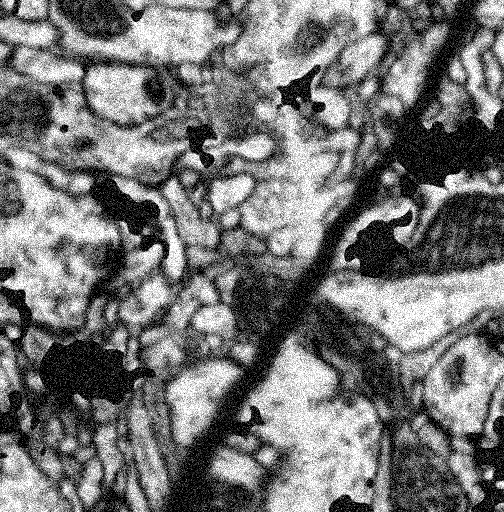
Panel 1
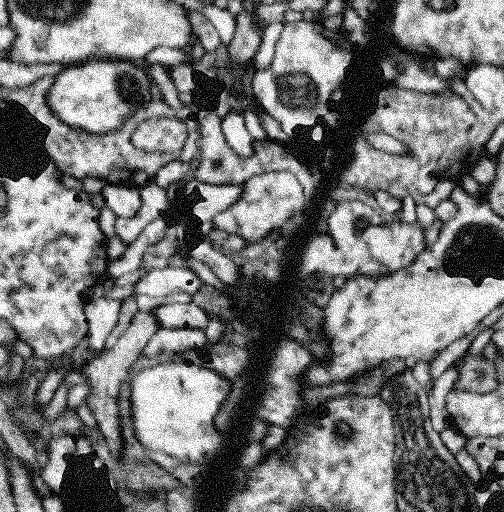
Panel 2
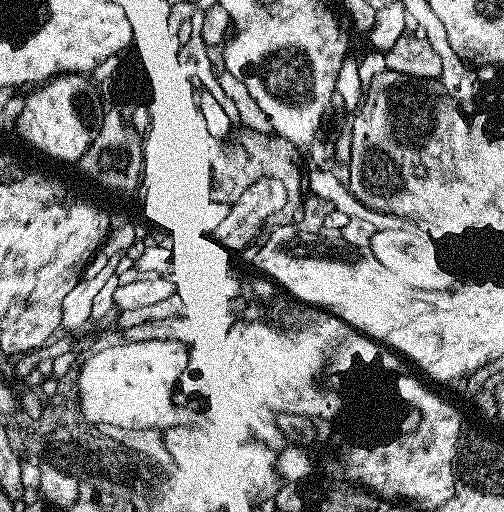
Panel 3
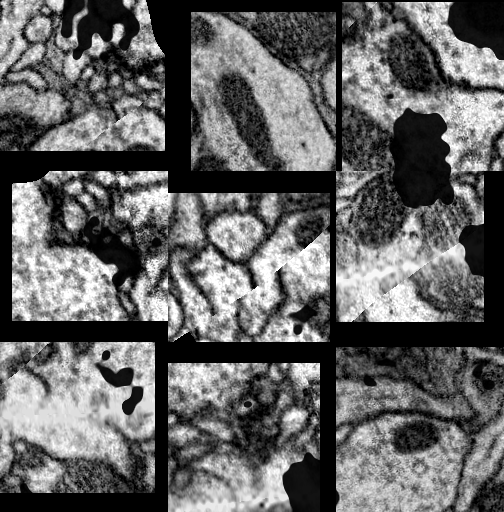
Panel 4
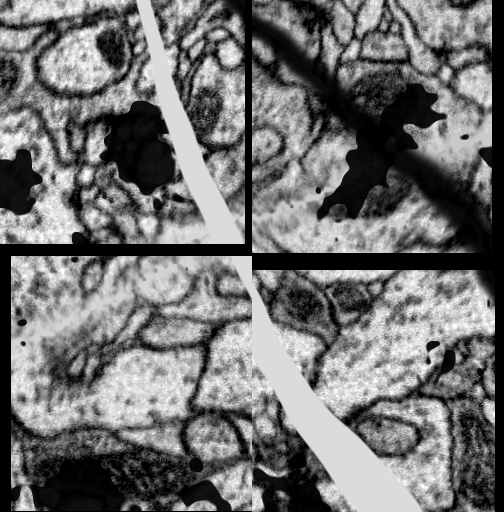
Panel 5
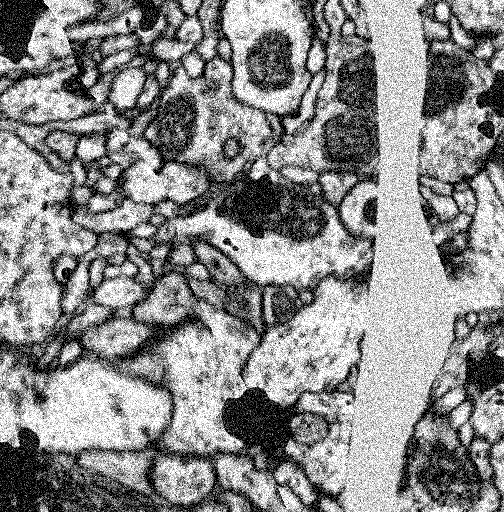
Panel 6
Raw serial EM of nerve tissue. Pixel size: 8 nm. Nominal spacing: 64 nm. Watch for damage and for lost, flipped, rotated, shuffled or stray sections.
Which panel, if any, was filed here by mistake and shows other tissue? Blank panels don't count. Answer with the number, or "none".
4

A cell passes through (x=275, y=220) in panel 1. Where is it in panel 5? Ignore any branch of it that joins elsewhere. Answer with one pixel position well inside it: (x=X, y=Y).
(x=227, y=170)

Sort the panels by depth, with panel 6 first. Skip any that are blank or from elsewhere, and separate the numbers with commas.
6, 5, 3, 2, 1

